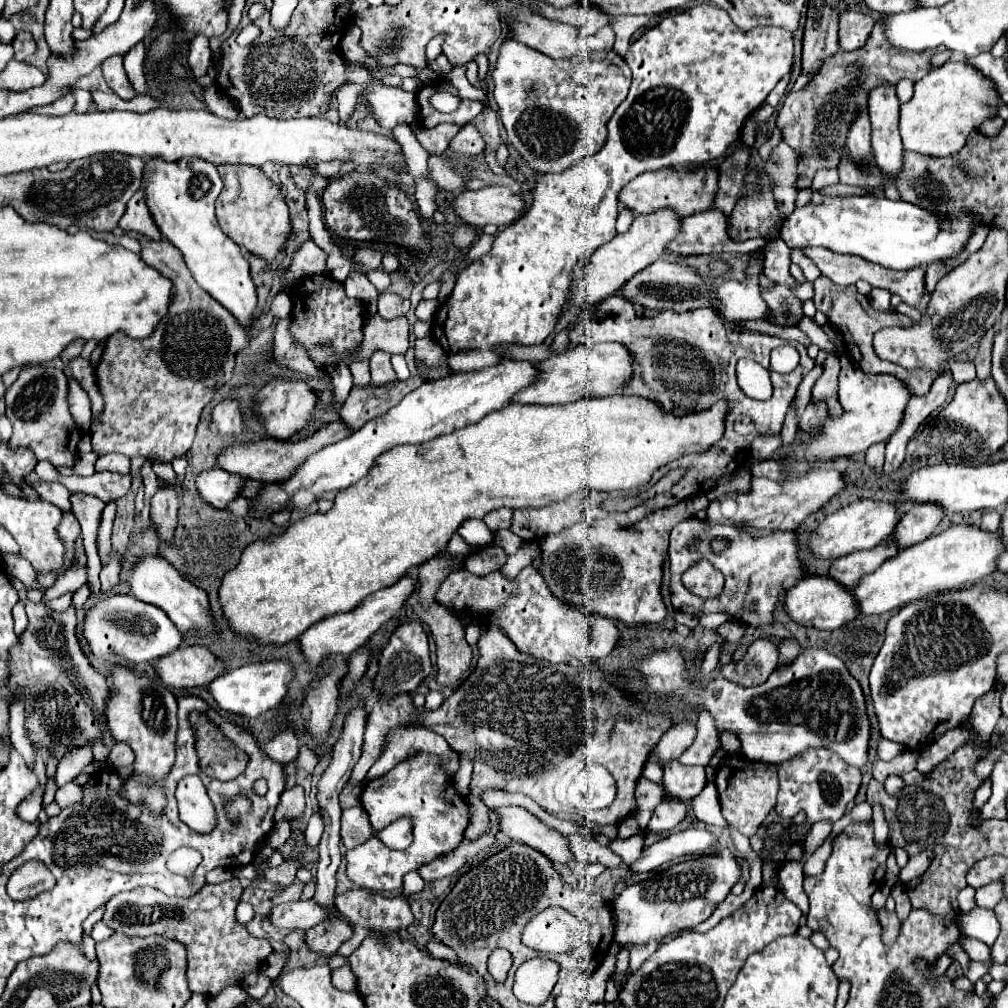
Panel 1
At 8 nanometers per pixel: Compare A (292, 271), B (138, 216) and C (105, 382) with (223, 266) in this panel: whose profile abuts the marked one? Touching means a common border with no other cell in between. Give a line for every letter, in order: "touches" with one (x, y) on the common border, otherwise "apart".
A: apart
B: touches (149, 214)
C: touches (202, 287)

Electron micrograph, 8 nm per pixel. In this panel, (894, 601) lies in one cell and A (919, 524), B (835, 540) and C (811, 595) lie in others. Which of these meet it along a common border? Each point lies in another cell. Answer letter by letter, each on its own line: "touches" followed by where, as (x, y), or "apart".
A: touches (919, 542)
B: apart
C: touches (858, 601)

